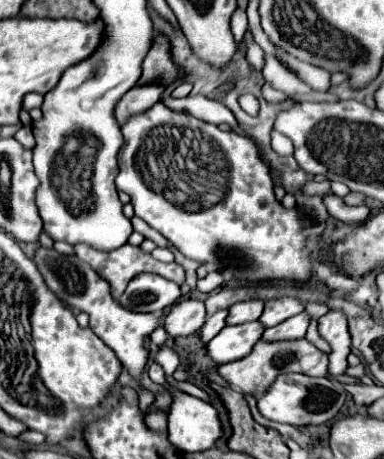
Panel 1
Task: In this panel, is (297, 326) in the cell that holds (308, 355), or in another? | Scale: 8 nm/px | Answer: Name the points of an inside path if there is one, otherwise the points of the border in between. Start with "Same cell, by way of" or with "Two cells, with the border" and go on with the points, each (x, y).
Two cells, with the border (262, 338), (265, 342), (305, 338)

